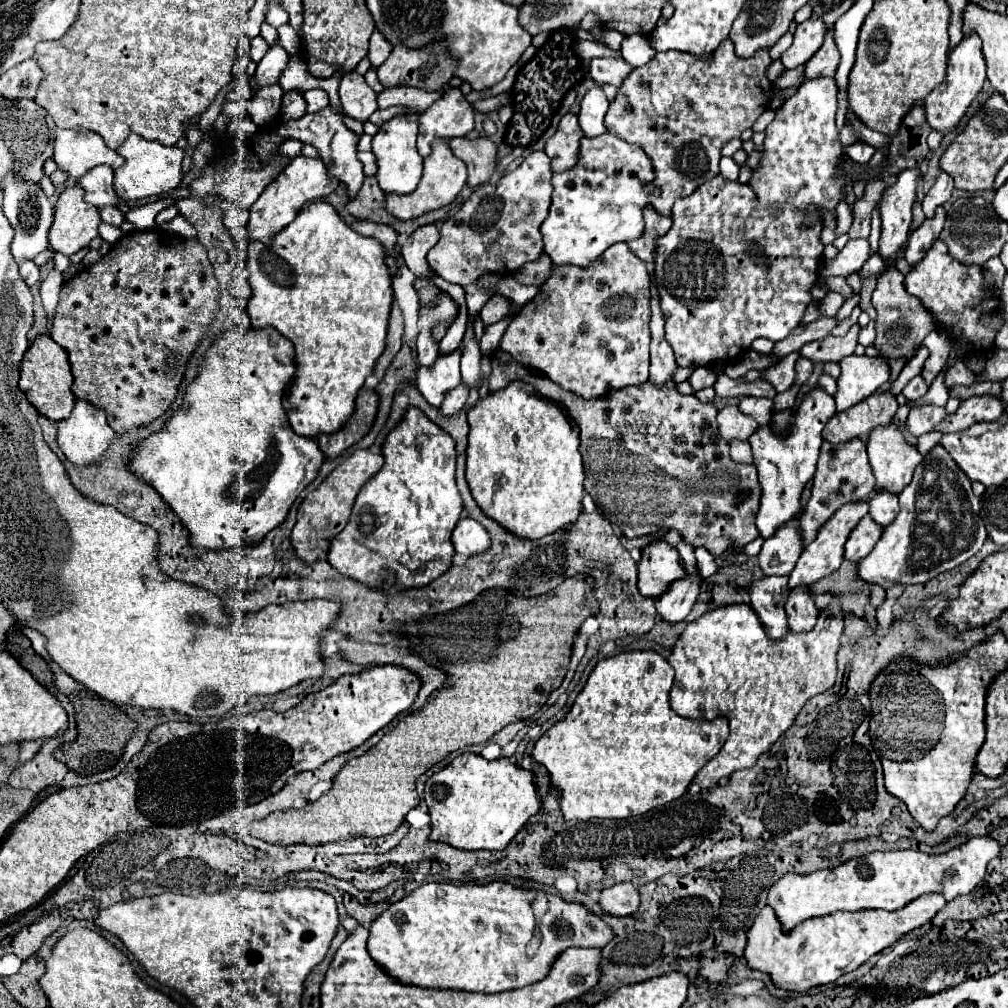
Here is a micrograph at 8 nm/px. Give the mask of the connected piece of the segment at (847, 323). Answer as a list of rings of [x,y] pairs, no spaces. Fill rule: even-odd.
[[[857,306],[853,312],[851,312],[851,316],[849,318],[845,318],[845,320],[841,320],[829,334],[831,336],[843,336],[847,334],[847,330],[853,326],[853,324],[857,324],[857,318],[859,318],[859,314],[861,314],[861,308]]]

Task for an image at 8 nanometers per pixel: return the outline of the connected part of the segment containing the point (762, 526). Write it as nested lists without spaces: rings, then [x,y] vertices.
[[[813,388],[805,400],[801,402],[795,418],[793,418],[793,428],[787,438],[777,438],[775,434],[769,432],[769,428],[759,428],[757,434],[749,438],[753,456],[755,456],[755,466],[759,470],[759,482],[763,486],[763,496],[761,496],[761,508],[757,512],[757,530],[759,534],[767,540],[771,538],[777,528],[781,528],[785,522],[799,518],[801,514],[801,494],[805,490],[805,484],[813,478],[815,468],[817,468],[817,458],[819,458],[819,448],[823,444],[821,432],[831,416],[835,416],[835,400],[823,390],[823,388]]]

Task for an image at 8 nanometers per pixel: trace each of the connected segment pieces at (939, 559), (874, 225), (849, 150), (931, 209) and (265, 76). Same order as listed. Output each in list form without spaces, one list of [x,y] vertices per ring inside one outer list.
[[[943,446],[933,448],[921,460],[921,464],[915,470],[913,482],[899,494],[899,504],[901,504],[901,512],[897,514],[893,526],[887,526],[887,530],[883,532],[875,548],[865,558],[861,558],[857,564],[857,576],[865,584],[879,584],[885,590],[895,584],[905,584],[905,586],[925,584],[931,578],[937,578],[941,572],[953,570],[959,564],[967,562],[971,556],[975,556],[981,550],[987,538],[985,524],[983,520],[979,520],[981,502],[973,494],[969,478],[961,474],[961,468],[953,462],[953,458],[949,458]]]
[[[877,205],[872,212],[871,231],[870,236],[868,238],[868,242],[870,244],[870,256],[876,253],[878,250],[880,231],[881,231],[881,219],[879,214],[879,207]]]
[[[859,141],[853,145],[845,147],[845,153],[853,161],[859,164],[868,164],[869,160],[871,160],[871,156],[875,154],[875,148],[863,141]]]
[[[939,174],[933,188],[927,192],[925,200],[923,200],[923,212],[925,212],[925,218],[933,218],[935,210],[939,206],[943,206],[949,198],[951,198],[951,192],[953,192],[953,178],[949,178],[949,174]]]
[[[277,44],[277,46],[273,46],[273,48],[265,54],[265,58],[257,64],[257,72],[255,72],[257,88],[279,82],[279,76],[281,76],[281,72],[283,72],[285,66],[287,66],[287,52]]]

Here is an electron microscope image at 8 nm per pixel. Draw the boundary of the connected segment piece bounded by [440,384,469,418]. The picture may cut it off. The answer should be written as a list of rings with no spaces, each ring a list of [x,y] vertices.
[[[459,384],[459,388],[453,390],[453,394],[449,394],[449,398],[445,398],[445,402],[441,404],[441,414],[447,416],[447,418],[449,418],[449,416],[457,416],[465,407],[467,396],[469,396],[469,392],[465,390],[463,384]]]

